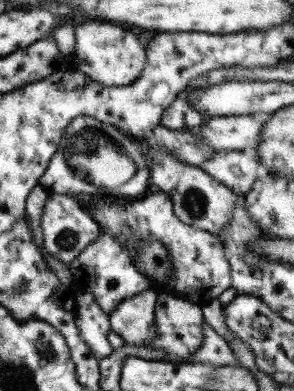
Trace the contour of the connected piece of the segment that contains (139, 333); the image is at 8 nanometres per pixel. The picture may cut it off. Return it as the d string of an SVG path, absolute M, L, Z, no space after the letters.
M148 288L139 292L134 297L123 299L123 301L115 305L115 311L109 313L111 330L117 332L127 345L135 345L136 347L147 347L148 342L155 335L155 305L159 293L156 290Z

